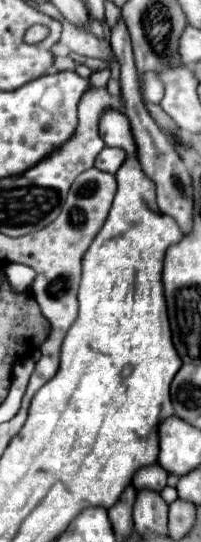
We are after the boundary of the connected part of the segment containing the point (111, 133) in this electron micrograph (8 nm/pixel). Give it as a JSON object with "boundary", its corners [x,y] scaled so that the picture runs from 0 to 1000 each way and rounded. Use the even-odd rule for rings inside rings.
{"boundary":[[[522,208],[522,216],[502,216],[502,256],[542,271],[612,275],[642,290],[672,286],[682,279],[682,268],[652,249],[642,220],[612,208]]]}

